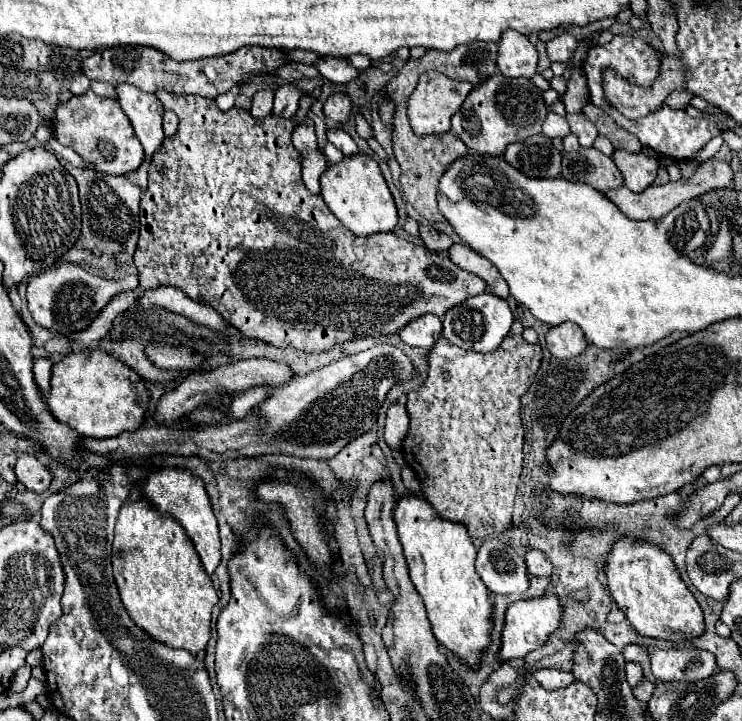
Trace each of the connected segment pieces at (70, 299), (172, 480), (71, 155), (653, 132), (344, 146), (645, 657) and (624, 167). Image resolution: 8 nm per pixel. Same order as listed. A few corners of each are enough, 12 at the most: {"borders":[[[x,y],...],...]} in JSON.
{"borders":[[[74,263],[30,277],[38,325],[74,333],[90,325],[120,281]],[[154,469],[146,499],[192,539],[208,575],[220,537],[204,483],[186,469]],[[52,137],[46,147],[75,167],[94,169],[73,149]],[[662,105],[614,121],[656,155],[688,161],[716,137],[718,125]],[[326,129],[326,137],[344,155],[358,153],[344,129]],[[627,645],[622,655],[641,664],[644,676],[653,683],[649,653],[637,645]],[[614,151],[624,185],[640,193],[652,185],[660,159]]]}

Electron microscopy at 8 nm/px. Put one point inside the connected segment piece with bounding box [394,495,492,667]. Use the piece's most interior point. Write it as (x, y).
(440, 555)

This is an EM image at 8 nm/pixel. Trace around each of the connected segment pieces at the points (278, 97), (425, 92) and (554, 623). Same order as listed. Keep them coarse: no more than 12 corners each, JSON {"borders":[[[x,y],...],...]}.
{"borders":[[[280,87],[274,95],[274,115],[292,119],[300,95],[292,87]],[[438,71],[422,73],[408,99],[418,135],[450,131],[474,87]],[[556,595],[508,607],[498,661],[526,657],[560,625]]]}

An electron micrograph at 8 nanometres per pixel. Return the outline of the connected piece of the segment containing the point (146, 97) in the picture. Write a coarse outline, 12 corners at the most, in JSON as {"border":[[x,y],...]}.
{"border":[[116,85],[146,155],[162,145],[164,107],[152,93]]}

